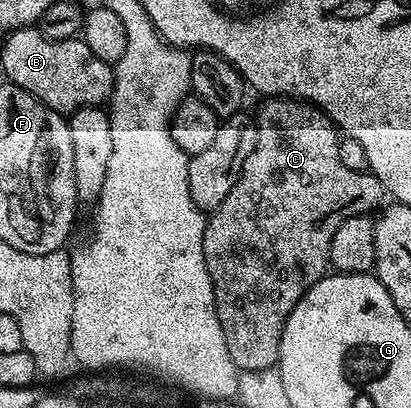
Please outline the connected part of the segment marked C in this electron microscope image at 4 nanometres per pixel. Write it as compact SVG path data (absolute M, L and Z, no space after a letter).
M278 96L268 97L264 102L267 103L260 108L259 115L254 115L253 118L259 137L257 148L253 148L253 152L249 152L249 156L243 160L243 171L233 192L229 192L229 196L225 196L225 200L221 200L217 209L210 211L203 237L205 268L209 268L209 276L213 280L215 307L217 308L217 316L221 320L221 332L225 332L225 344L229 348L229 356L233 360L233 364L243 372L269 369L278 363L281 332L285 330L285 320L289 320L289 312L293 312L293 308L297 308L301 296L305 296L305 292L309 292L309 288L313 284L317 284L319 279L328 273L333 232L337 232L337 228L341 228L341 224L345 224L345 220L349 220L349 216L370 215L371 209L382 198L385 198L381 180L377 180L375 174L367 170L350 170L345 168L345 164L341 164L340 131L319 107L297 98L280 98Z

